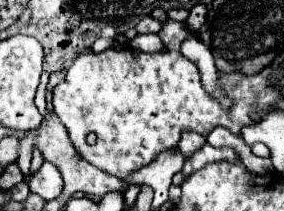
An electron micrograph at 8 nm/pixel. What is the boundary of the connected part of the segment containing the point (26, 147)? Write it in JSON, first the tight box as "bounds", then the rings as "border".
{"bounds":[17,135,33,175],"border":[[[27,135],[25,139],[19,141],[19,159],[17,159],[17,165],[21,167],[23,175],[29,173],[29,165],[31,165],[31,159],[33,159],[33,135]]]}

